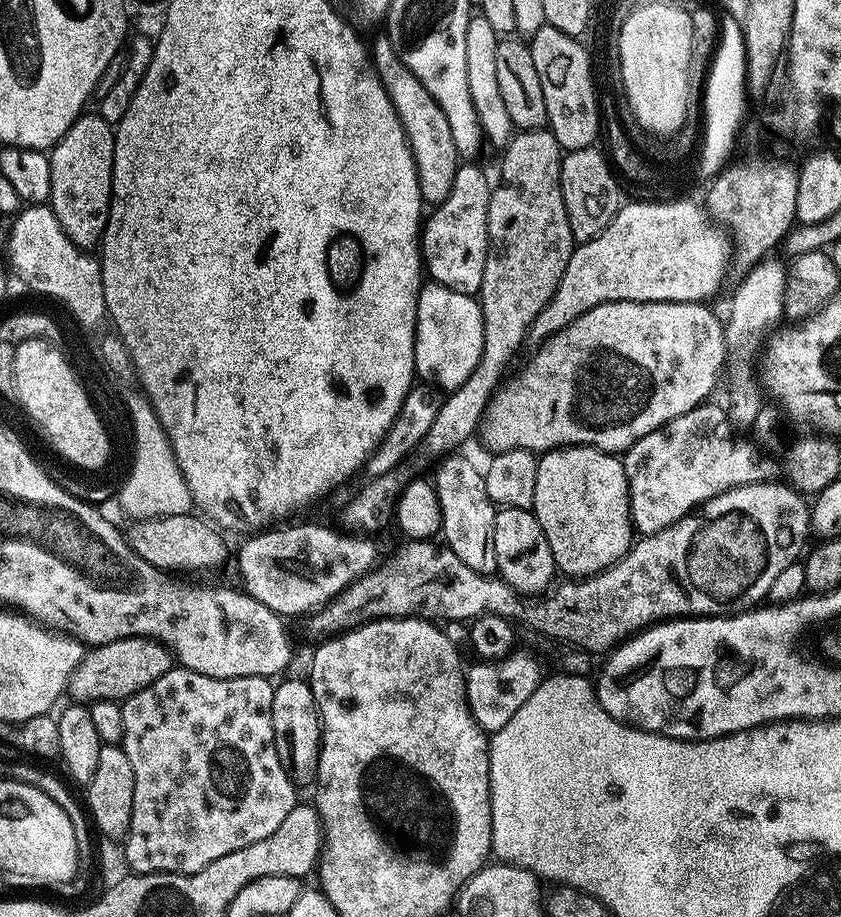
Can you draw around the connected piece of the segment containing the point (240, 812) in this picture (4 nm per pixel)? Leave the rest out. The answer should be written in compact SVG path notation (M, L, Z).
M173 666L168 669L162 678L150 682L142 690L138 690L123 701L120 713L124 723L124 739L122 747L126 758L130 758L130 766L134 770L134 806L132 807L132 827L128 829L127 840L123 844L127 867L133 873L171 873L172 856L178 863L184 864L188 859L207 861L217 857L220 852L216 849L216 842L230 842L241 836L246 840L255 842L261 835L260 828L267 829L285 820L297 807L296 792L288 785L289 773L280 765L276 754L276 747L272 741L272 690L274 684L271 679L263 676L237 676L231 675L228 679L219 680L217 677L206 677L196 673L193 668Z

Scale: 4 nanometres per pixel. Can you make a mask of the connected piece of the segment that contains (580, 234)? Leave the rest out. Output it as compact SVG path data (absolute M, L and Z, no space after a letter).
M591 146L569 151L560 162L562 202L565 203L566 218L569 219L570 230L576 242L592 240L602 230L606 230L606 226L622 207L620 188L616 185L617 173L609 157L597 148Z

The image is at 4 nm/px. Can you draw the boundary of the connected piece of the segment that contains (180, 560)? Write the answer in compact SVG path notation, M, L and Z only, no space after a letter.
M171 513L143 521L130 536L135 553L164 572L180 572L182 568L216 568L226 558L226 548L221 536L198 517Z

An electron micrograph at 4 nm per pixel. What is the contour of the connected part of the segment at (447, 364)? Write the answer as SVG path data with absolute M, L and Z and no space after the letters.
M435 282L421 287L416 300L416 371L425 381L435 382L451 394L468 381L484 348L484 319L473 297L460 296Z

